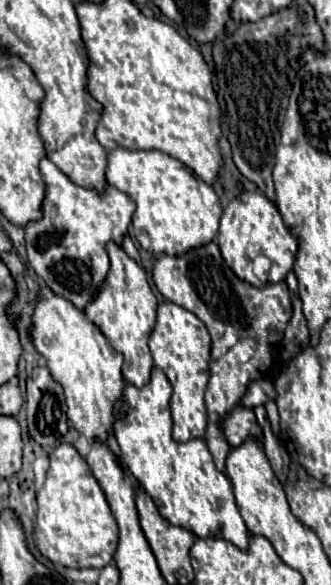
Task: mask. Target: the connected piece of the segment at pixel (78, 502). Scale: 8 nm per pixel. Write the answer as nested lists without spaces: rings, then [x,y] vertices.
[[[60,444],[50,454],[50,468],[38,492],[36,548],[44,558],[66,568],[104,568],[112,562],[118,546],[118,526],[110,506],[86,460],[70,444]]]

